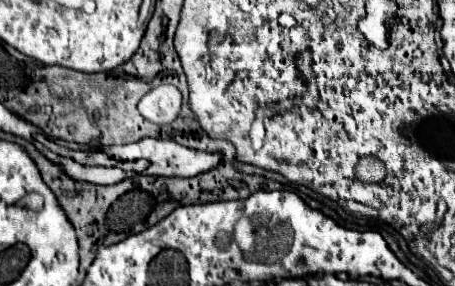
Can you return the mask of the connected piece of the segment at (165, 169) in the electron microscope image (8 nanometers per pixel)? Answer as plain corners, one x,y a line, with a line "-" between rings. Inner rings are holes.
141,139
139,143
113,147
113,153
115,153
117,161
147,159
149,167
145,169
145,175
155,175
155,177
195,177
195,175
205,173
205,171
209,171
209,169
213,169
215,165
221,163
219,153
195,151
195,149
183,147
183,145
175,143
175,141
167,141
167,139

